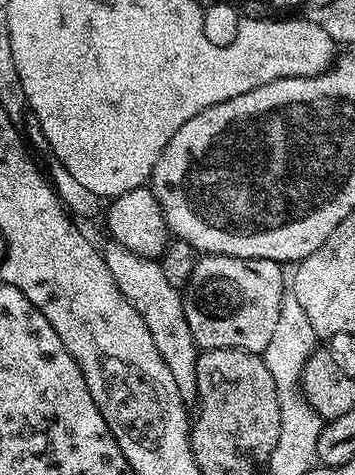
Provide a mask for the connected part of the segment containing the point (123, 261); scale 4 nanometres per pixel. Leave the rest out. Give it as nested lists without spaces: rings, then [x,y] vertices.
[[[112,240],[107,246],[101,247],[104,260],[108,264],[108,272],[112,272],[112,280],[120,292],[140,312],[148,332],[152,332],[152,341],[156,343],[156,352],[168,364],[168,372],[172,372],[172,380],[176,380],[176,388],[180,388],[182,401],[190,404],[197,399],[196,364],[198,363],[199,348],[192,340],[192,328],[188,328],[188,316],[184,316],[184,304],[179,290],[168,284],[164,277],[161,261],[153,258],[141,258],[134,252],[128,252],[120,244]]]

